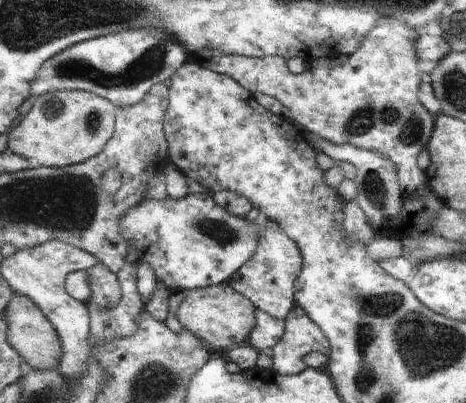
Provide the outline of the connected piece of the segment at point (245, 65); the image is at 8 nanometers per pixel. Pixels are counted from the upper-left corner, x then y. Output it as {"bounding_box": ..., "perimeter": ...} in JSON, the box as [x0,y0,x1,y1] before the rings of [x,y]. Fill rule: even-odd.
{"bounding_box":[189,17,440,196],"perimeter":[[[383,17],[366,36],[361,47],[339,66],[330,58],[317,58],[310,61],[310,67],[301,74],[293,74],[287,68],[286,59],[281,56],[252,58],[239,54],[226,54],[219,50],[201,50],[189,57],[193,62],[201,63],[221,75],[232,77],[241,87],[255,92],[265,93],[279,100],[290,109],[290,119],[301,129],[311,132],[331,144],[349,144],[357,149],[377,152],[394,165],[398,184],[404,196],[426,193],[426,175],[417,166],[417,156],[427,147],[431,137],[434,121],[440,113],[440,101],[435,97],[429,71],[425,69],[423,81],[419,80],[418,57],[414,43],[418,35],[404,23],[393,17]]]}

